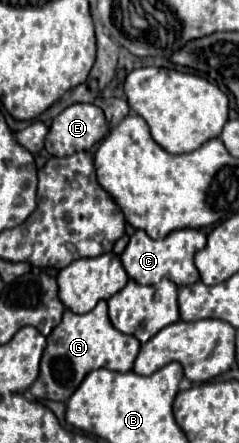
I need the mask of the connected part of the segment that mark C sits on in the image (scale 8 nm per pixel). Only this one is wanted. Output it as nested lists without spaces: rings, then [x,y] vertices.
[[[182,228],[170,232],[164,240],[152,240],[142,230],[136,230],[130,236],[126,250],[122,252],[120,260],[124,270],[132,280],[138,284],[158,284],[162,278],[172,280],[176,286],[188,286],[200,280],[200,274],[194,266],[194,252],[206,244],[206,234],[194,228]]]

